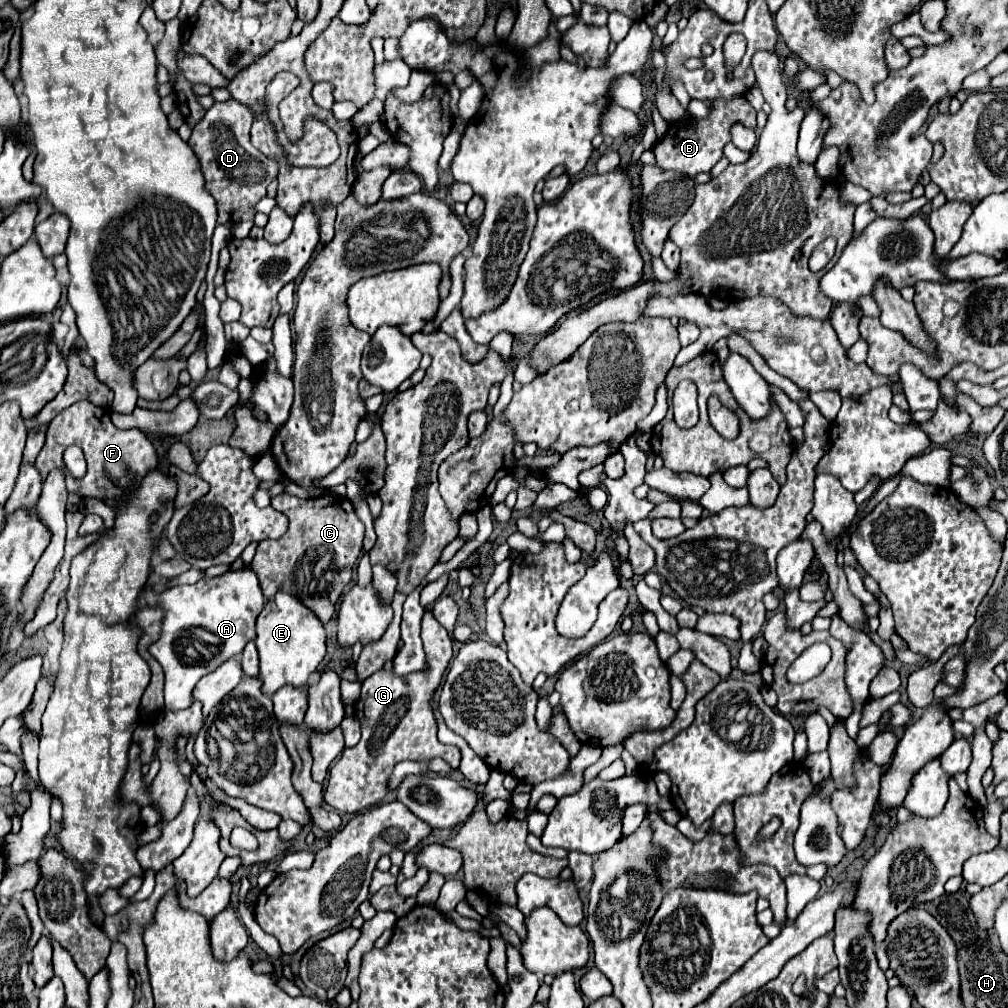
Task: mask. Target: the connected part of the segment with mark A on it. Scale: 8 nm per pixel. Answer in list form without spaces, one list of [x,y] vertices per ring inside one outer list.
[[[248,567],[238,569],[238,571],[228,571],[228,573],[218,575],[218,577],[204,577],[194,585],[178,585],[178,587],[164,591],[162,595],[146,591],[144,597],[146,597],[148,605],[160,605],[164,609],[162,635],[160,635],[160,641],[150,647],[150,653],[164,667],[164,673],[166,673],[166,685],[164,685],[166,709],[172,709],[172,711],[188,709],[194,703],[192,691],[194,691],[196,683],[204,675],[208,675],[210,671],[220,667],[222,661],[242,653],[244,645],[256,637],[254,623],[264,607],[264,597],[262,597],[260,585],[258,585],[258,577]]]

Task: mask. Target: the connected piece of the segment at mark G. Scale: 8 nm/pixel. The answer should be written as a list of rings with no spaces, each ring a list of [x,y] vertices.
[[[426,611],[422,619],[422,641],[426,661],[430,665],[428,671],[398,677],[390,669],[380,669],[362,683],[362,693],[354,703],[354,713],[362,723],[362,739],[356,747],[346,747],[336,759],[324,793],[324,801],[338,813],[360,813],[380,803],[388,793],[386,783],[398,761],[426,761],[442,757],[452,769],[460,767],[460,749],[438,741],[436,719],[430,707],[430,699],[452,659],[452,639],[430,611]]]

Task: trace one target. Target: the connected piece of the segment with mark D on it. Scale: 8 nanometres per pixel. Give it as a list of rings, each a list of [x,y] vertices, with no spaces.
[[[230,99],[226,103],[214,103],[212,109],[206,111],[204,119],[200,123],[196,123],[192,137],[188,141],[188,145],[194,149],[194,153],[200,159],[202,165],[202,173],[206,177],[206,189],[214,195],[218,209],[230,213],[230,217],[236,221],[248,221],[254,217],[252,207],[266,195],[266,187],[268,183],[278,175],[278,165],[272,159],[266,159],[264,153],[260,153],[258,149],[250,147],[250,125],[252,125],[252,115],[248,107],[242,107],[242,103]]]

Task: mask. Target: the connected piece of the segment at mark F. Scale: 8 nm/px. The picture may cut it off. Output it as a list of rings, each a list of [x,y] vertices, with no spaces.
[[[86,401],[74,403],[72,407],[60,411],[52,419],[50,433],[46,435],[46,443],[40,451],[40,455],[36,457],[36,467],[42,473],[42,477],[46,477],[54,467],[62,467],[64,449],[70,445],[78,445],[84,451],[84,457],[88,463],[88,471],[82,479],[74,479],[72,475],[66,477],[68,491],[78,493],[80,497],[88,497],[88,495],[96,497],[96,499],[122,497],[124,491],[114,485],[114,481],[112,481],[114,477],[122,477],[122,475],[126,475],[126,471],[132,471],[136,475],[136,481],[140,481],[142,473],[146,473],[150,467],[158,465],[158,453],[146,439],[142,439],[142,431],[116,429],[110,423],[108,409],[94,407],[92,403],[86,403]]]

